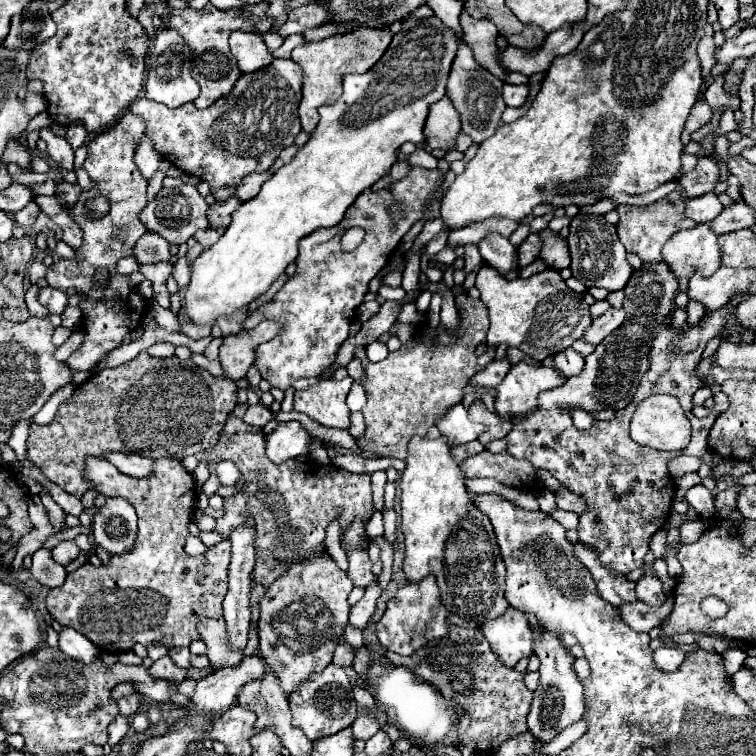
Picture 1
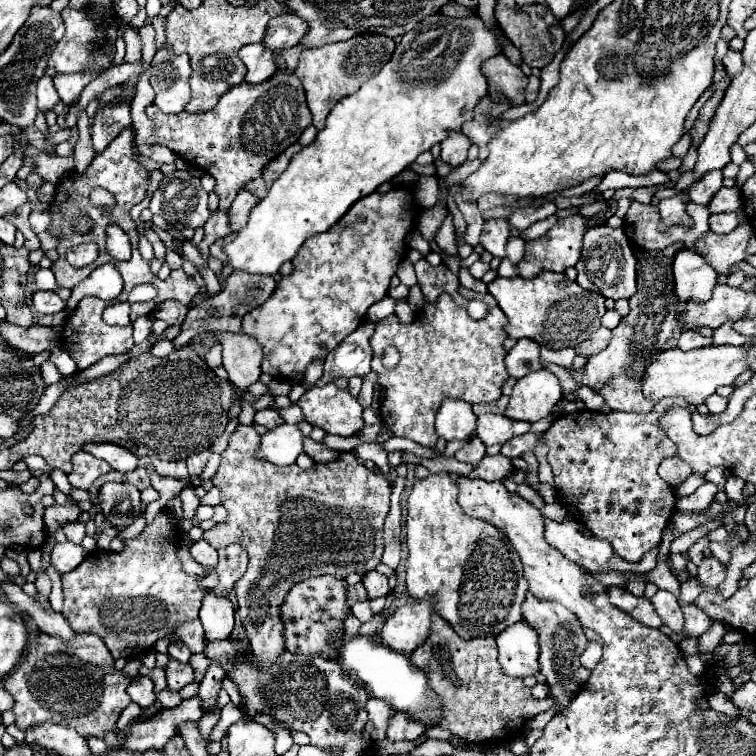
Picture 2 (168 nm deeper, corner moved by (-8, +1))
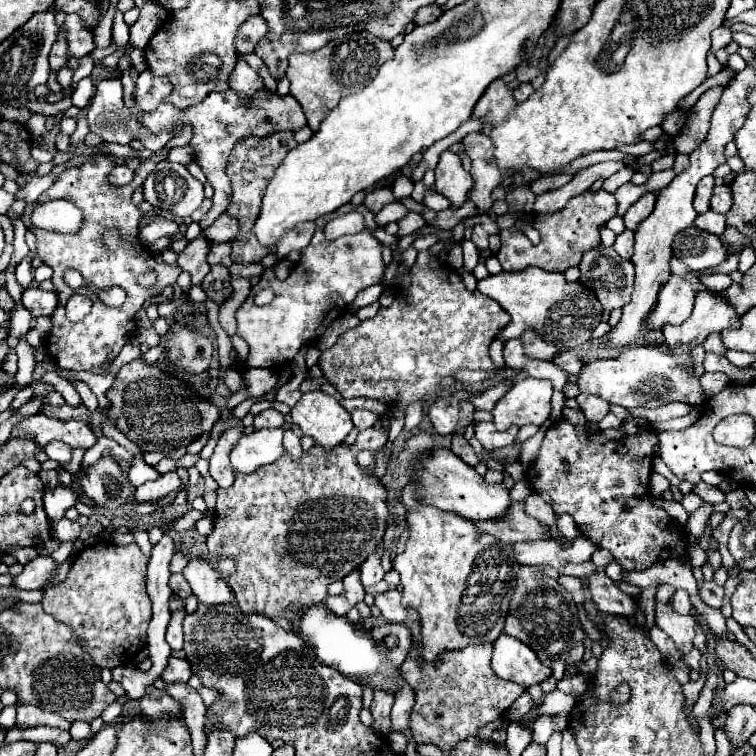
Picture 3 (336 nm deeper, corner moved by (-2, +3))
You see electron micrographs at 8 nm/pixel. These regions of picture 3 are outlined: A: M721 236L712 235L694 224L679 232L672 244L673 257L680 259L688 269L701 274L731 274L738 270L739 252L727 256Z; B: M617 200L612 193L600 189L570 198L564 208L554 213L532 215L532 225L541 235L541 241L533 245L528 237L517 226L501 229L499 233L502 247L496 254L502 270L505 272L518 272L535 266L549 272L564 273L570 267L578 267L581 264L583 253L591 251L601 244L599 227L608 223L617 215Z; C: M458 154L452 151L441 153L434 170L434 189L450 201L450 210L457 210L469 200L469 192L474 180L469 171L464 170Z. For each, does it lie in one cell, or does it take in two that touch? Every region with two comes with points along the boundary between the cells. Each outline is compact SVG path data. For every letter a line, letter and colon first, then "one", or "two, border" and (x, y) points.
A: two, border (727, 258), (713, 266), (700, 272)
B: one
C: one

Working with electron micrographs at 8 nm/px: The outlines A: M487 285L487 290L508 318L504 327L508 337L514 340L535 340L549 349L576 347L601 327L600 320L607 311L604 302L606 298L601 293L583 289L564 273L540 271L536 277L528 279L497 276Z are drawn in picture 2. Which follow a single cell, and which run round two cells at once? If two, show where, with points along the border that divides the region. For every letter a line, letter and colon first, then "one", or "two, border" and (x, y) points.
A: one

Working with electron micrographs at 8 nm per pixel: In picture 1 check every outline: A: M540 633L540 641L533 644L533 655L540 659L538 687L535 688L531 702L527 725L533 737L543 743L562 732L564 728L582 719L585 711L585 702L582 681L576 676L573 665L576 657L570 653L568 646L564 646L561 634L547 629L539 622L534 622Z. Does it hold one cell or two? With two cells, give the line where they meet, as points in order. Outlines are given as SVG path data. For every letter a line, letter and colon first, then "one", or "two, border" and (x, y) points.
A: one

